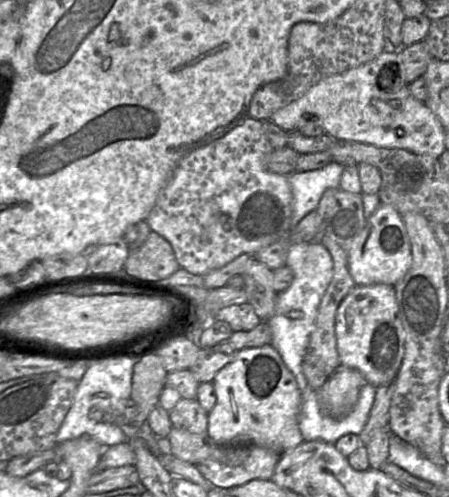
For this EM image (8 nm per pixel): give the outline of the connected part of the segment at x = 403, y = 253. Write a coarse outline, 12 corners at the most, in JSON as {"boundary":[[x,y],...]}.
{"boundary":[[380,203],[351,249],[355,286],[395,286],[412,265],[401,214]]}

